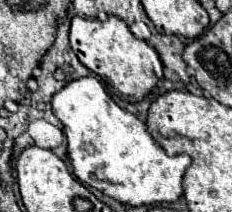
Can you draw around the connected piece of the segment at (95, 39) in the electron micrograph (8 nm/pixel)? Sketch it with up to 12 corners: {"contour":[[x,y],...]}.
{"contour":[[74,16],[70,46],[128,102],[164,78],[118,16]]}

